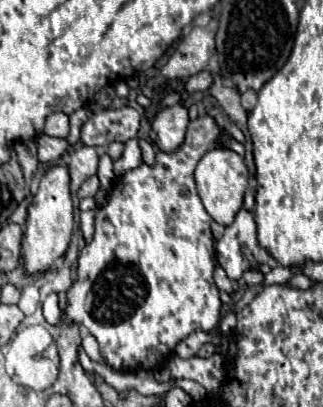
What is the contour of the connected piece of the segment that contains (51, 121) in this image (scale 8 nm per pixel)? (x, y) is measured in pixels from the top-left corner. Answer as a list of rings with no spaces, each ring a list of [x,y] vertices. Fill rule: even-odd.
[[[51,113],[45,121],[45,135],[49,137],[67,137],[69,135],[69,117],[65,113]]]

